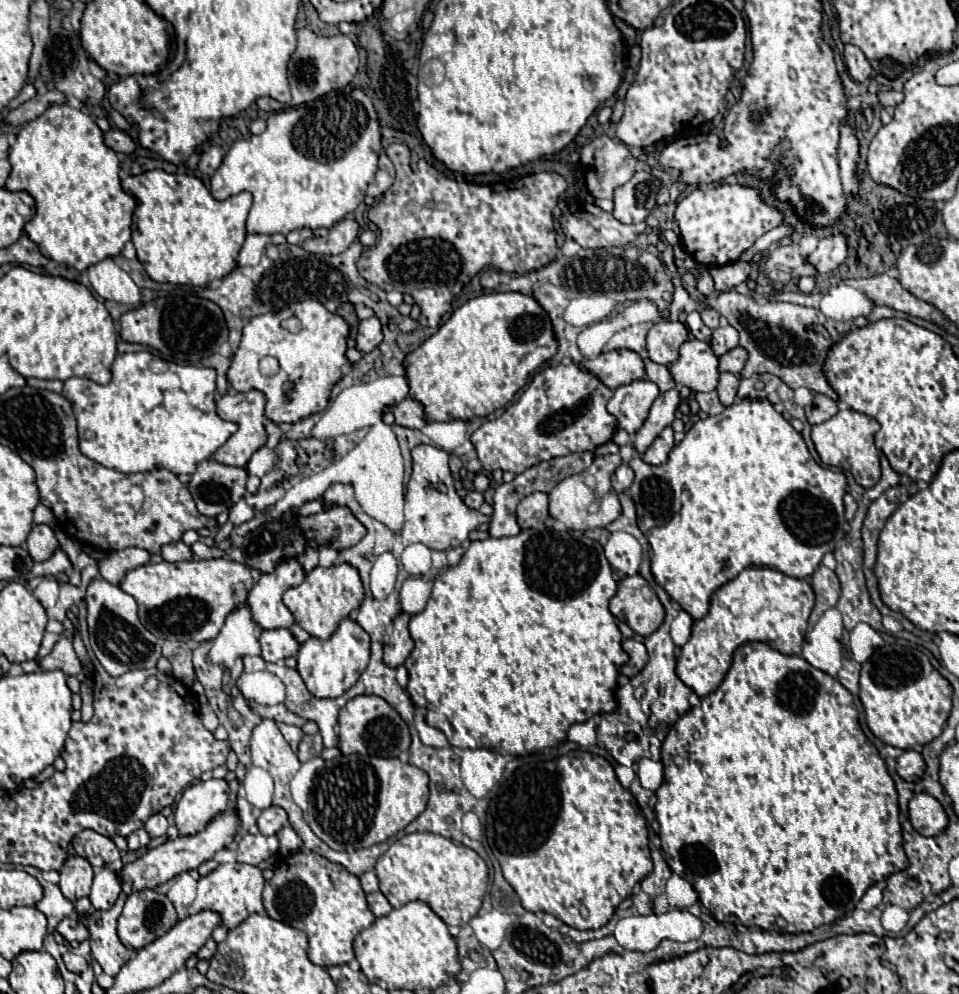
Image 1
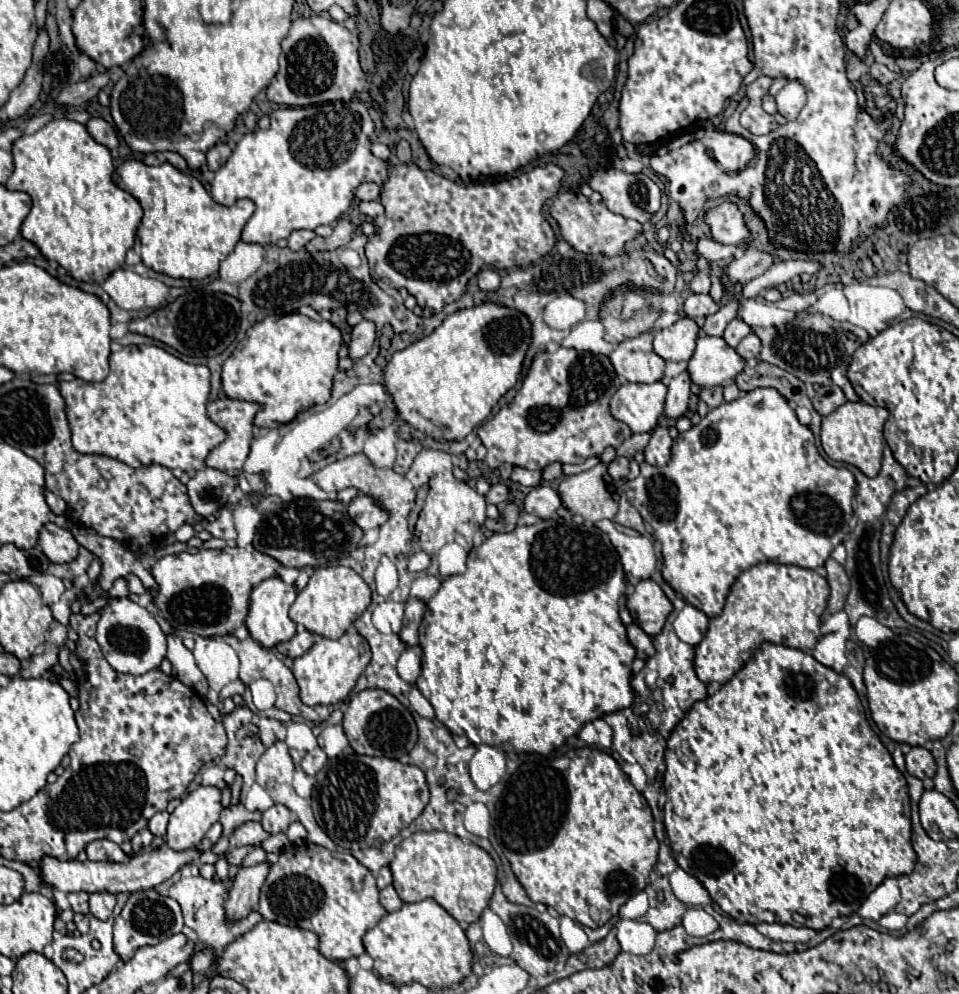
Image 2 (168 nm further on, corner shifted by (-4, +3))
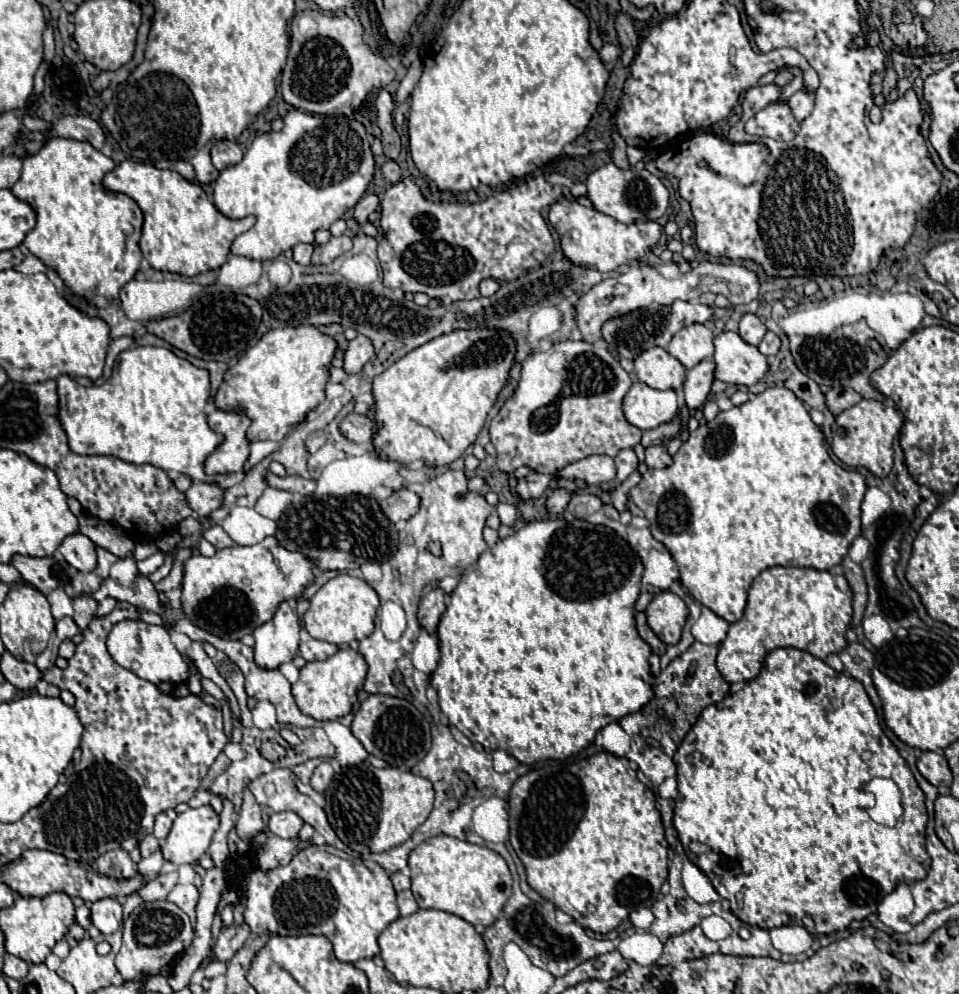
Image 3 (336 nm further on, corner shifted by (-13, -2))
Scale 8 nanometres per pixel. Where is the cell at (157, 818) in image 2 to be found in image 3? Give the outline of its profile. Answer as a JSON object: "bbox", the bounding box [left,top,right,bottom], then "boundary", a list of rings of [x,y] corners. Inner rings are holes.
{"bbox":[154,810,176,840],"boundary":[[[166,810],[166,812],[162,812],[162,814],[156,816],[154,836],[156,836],[158,840],[164,840],[164,838],[168,836],[168,832],[170,832],[170,824],[174,822],[174,818],[176,818],[176,812],[174,812],[174,810]]]}

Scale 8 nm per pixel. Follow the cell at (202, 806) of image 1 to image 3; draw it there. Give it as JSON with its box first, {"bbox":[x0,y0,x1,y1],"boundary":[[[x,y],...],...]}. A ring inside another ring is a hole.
{"bbox":[160,806,220,864],"boundary":[[[210,806],[190,808],[176,816],[160,850],[164,860],[174,864],[194,864],[208,850],[218,830],[220,818]]]}

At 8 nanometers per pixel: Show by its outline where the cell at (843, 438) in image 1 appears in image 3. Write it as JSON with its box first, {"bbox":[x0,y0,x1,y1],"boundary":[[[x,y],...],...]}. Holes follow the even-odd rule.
{"bbox":[832,400,904,478],"boundary":[[[860,400],[852,408],[836,416],[836,422],[832,424],[832,452],[848,466],[864,466],[874,476],[886,478],[892,470],[892,442],[898,436],[902,424],[904,416],[894,408],[894,404],[878,400]]]}

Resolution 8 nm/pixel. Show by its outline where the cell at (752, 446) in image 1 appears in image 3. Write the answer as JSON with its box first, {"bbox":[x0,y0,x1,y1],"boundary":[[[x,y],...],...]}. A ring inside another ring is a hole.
{"bbox":[630,388,866,624],"boundary":[[[766,388],[764,392],[750,396],[748,402],[734,406],[726,412],[718,412],[714,420],[706,422],[696,432],[692,432],[688,442],[684,442],[680,450],[676,452],[676,456],[672,458],[670,466],[660,468],[660,470],[648,470],[646,474],[642,474],[642,480],[634,488],[630,488],[630,498],[650,520],[652,536],[658,542],[662,542],[672,554],[672,558],[676,560],[678,570],[680,570],[680,582],[688,588],[688,592],[702,606],[710,608],[720,618],[732,624],[744,616],[748,588],[752,586],[754,578],[762,570],[772,568],[772,566],[806,566],[806,568],[816,568],[816,570],[830,570],[832,566],[840,564],[842,558],[848,554],[852,540],[862,532],[860,530],[860,504],[862,504],[864,492],[866,492],[866,478],[857,470],[844,470],[830,458],[826,450],[824,434],[812,422],[806,406],[788,388]]]}

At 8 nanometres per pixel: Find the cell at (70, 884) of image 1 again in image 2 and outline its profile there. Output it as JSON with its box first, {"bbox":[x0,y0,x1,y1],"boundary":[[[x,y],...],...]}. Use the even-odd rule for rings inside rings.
{"bbox":[67,891,89,913],"boundary":[[[79,891],[79,893],[69,893],[67,895],[67,899],[69,899],[69,903],[71,903],[71,909],[75,911],[75,913],[89,913],[89,895],[85,893],[85,891]]]}

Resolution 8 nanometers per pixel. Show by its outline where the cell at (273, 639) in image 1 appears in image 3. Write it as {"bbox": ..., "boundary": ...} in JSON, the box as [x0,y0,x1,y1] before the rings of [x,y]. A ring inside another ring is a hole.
{"bbox":[300,638,338,662],"boundary":[[[310,638],[310,640],[300,642],[300,652],[302,652],[304,660],[308,660],[308,662],[312,662],[312,660],[326,660],[332,654],[338,652],[338,646],[330,644],[330,642],[322,642],[322,640]]]}

